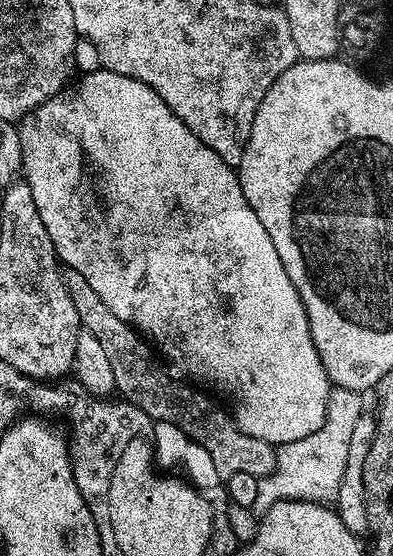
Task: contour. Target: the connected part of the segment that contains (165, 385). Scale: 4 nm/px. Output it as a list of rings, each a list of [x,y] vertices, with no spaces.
[[[68,270],[65,278],[69,297],[73,297],[73,305],[77,305],[77,317],[82,330],[93,333],[93,337],[97,337],[97,341],[105,348],[105,357],[109,357],[109,369],[113,369],[115,391],[123,394],[120,396],[126,402],[140,407],[154,421],[172,422],[193,442],[207,449],[220,480],[226,481],[233,477],[233,473],[253,473],[260,477],[270,475],[275,468],[276,448],[272,444],[241,433],[234,418],[224,408],[223,412],[214,403],[214,398],[206,399],[201,392],[191,392],[177,380],[171,379],[170,373],[166,371],[168,368],[148,346],[144,336],[125,321],[121,321],[121,317],[109,313],[105,301],[97,297],[96,291],[89,286],[89,281],[85,281],[85,277],[81,277],[81,273]]]

